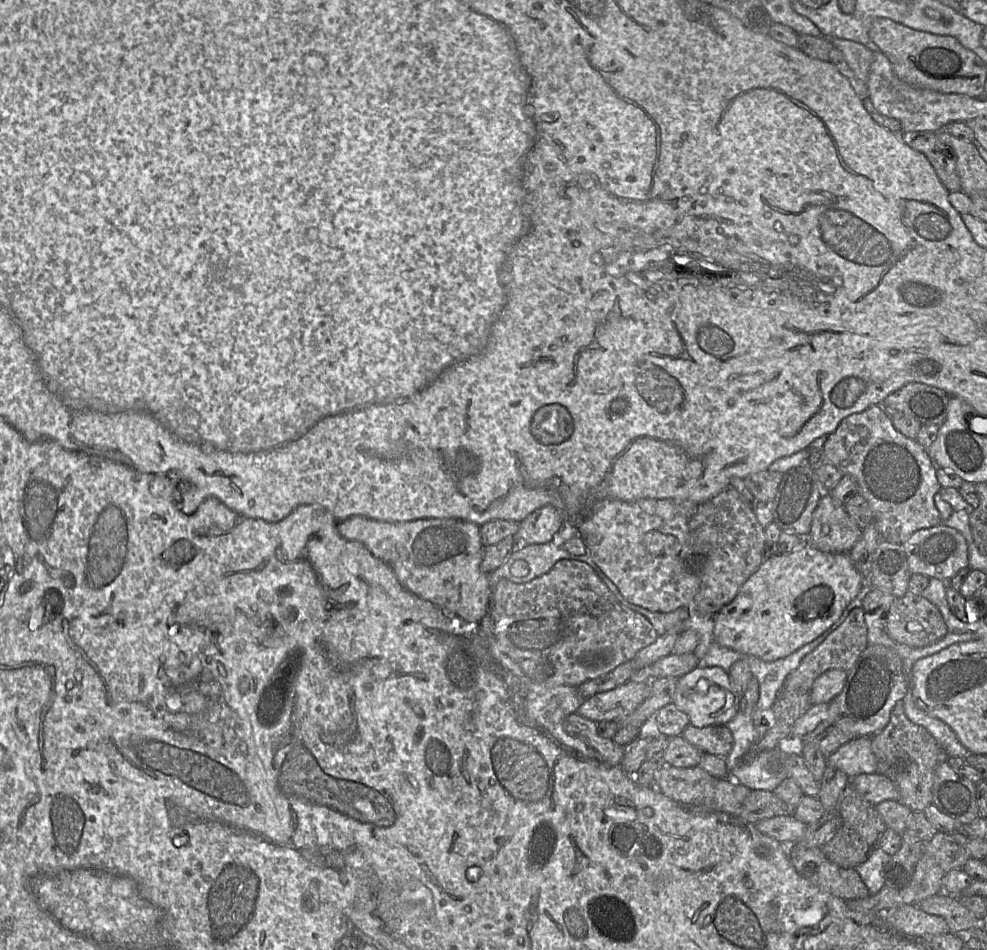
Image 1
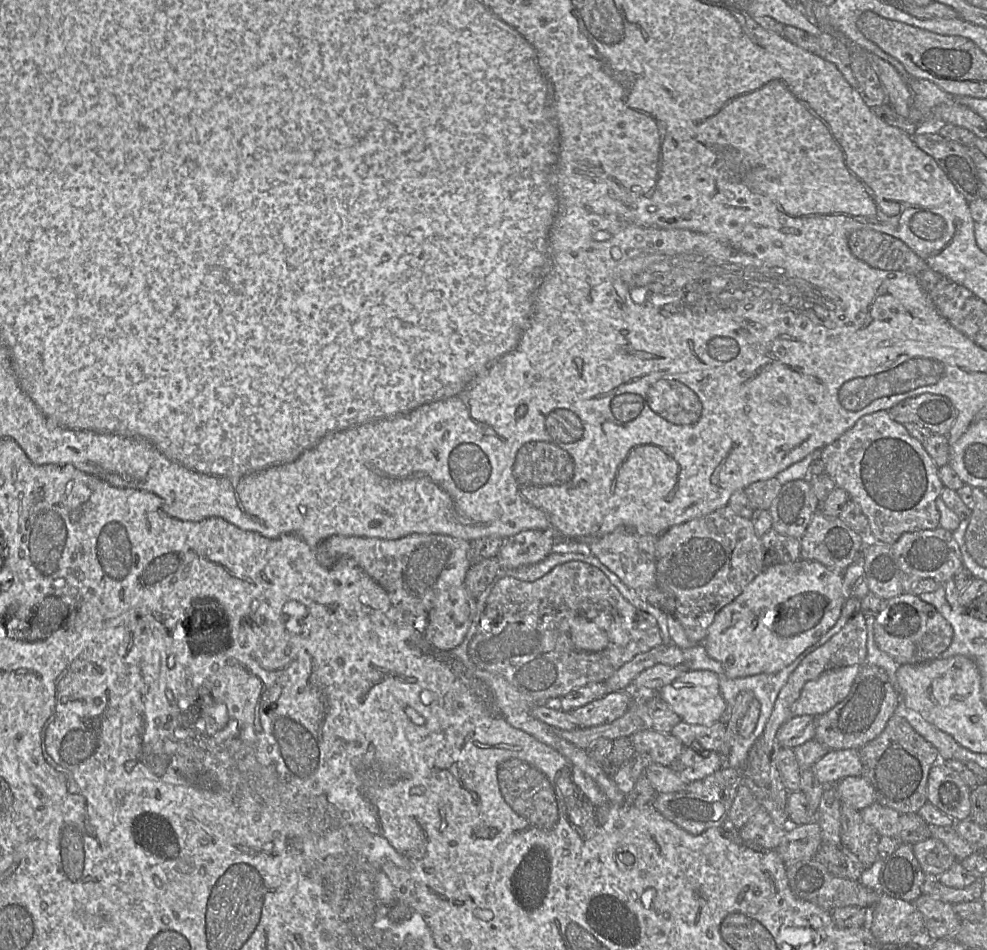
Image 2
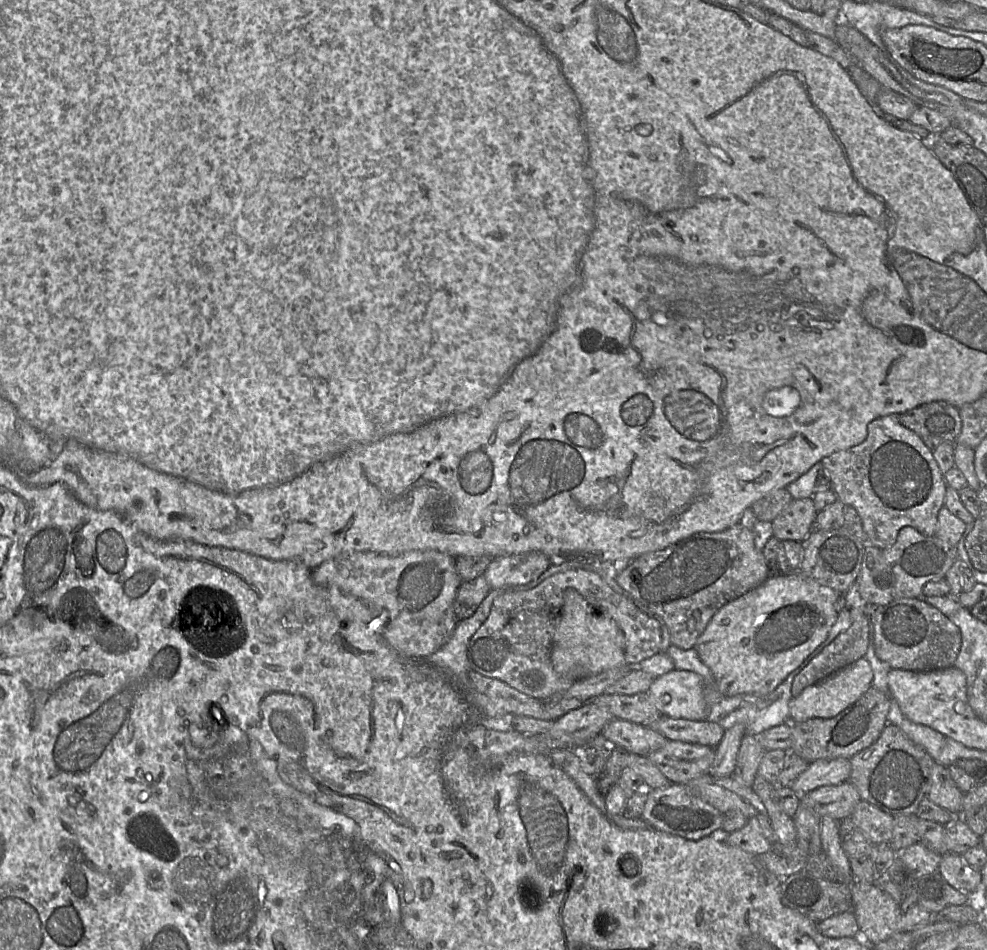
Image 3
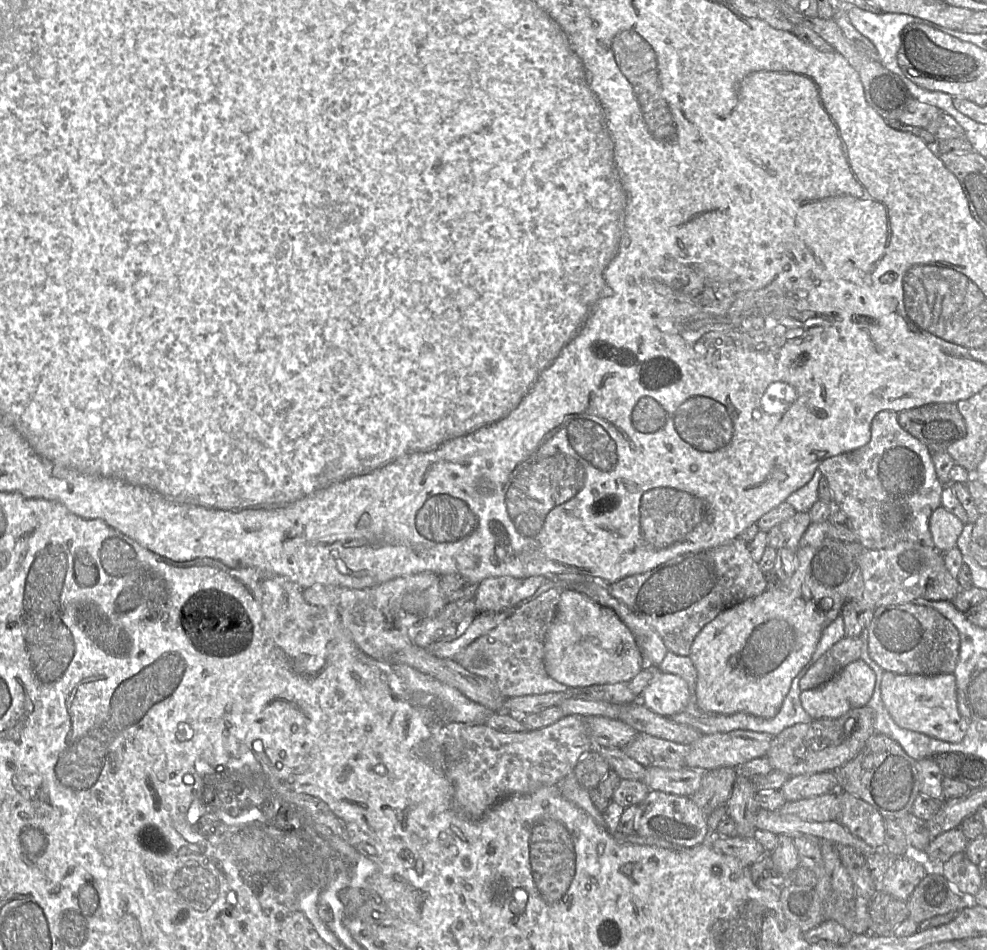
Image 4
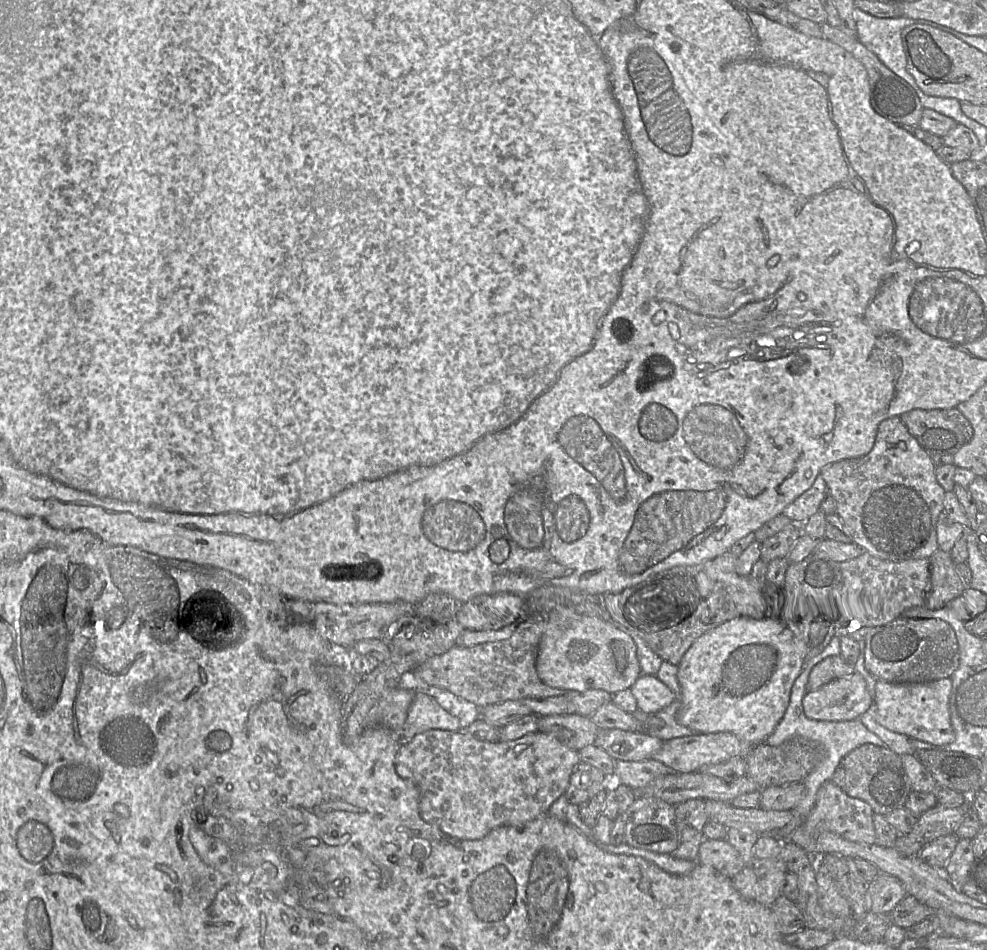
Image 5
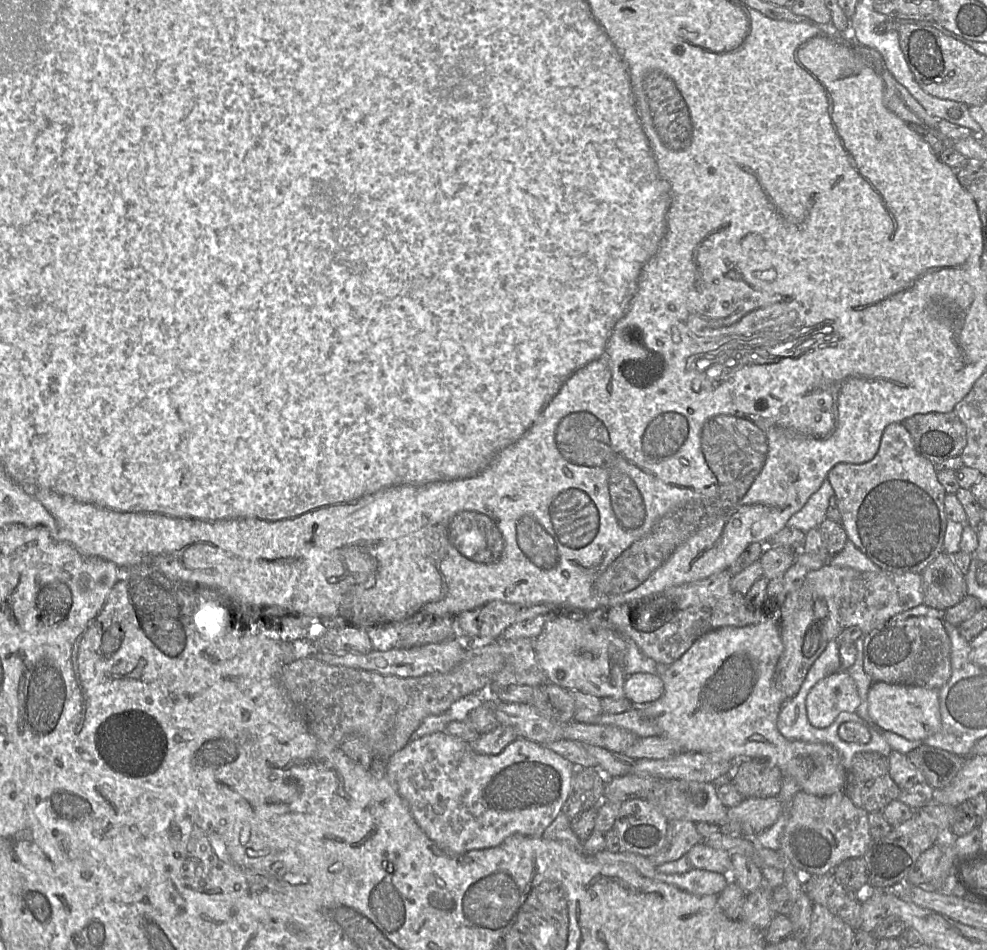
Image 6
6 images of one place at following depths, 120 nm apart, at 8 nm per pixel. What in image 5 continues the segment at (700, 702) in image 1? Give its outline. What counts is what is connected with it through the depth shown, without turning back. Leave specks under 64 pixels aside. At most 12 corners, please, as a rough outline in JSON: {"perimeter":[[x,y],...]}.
{"perimeter":[[641,672],[631,691],[638,710],[652,713],[675,695],[656,675]]}

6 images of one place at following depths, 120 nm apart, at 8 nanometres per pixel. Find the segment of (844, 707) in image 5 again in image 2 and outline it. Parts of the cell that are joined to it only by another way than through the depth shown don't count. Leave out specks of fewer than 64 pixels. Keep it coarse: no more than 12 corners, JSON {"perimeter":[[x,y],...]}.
{"perimeter":[[860,668],[831,669],[807,682],[792,716],[818,717],[847,697]]}

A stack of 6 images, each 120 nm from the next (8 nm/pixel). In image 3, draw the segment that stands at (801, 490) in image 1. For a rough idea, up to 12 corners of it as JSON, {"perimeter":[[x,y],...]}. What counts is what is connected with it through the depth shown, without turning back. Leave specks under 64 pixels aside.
{"perimeter":[[813,497],[793,499],[772,521],[773,536],[801,543],[817,513]]}

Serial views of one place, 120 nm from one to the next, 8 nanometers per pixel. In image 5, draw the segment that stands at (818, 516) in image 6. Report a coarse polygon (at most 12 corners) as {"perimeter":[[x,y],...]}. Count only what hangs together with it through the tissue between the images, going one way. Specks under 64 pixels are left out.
{"perimeter":[[819,474],[813,485],[785,507],[794,522],[820,510],[826,488]]}

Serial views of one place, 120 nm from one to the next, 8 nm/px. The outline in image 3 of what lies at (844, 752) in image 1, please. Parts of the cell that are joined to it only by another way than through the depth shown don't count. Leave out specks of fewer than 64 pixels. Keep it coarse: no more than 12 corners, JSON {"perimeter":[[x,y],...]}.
{"perimeter":[[850,759],[810,763],[788,787],[804,795],[849,780]]}

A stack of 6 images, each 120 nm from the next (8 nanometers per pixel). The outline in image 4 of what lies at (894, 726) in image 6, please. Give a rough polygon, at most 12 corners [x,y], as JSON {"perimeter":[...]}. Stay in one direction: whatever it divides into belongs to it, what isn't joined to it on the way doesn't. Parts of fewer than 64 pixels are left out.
{"perimeter":[[884,671],[880,691],[901,728],[949,743],[967,723],[953,673]]}

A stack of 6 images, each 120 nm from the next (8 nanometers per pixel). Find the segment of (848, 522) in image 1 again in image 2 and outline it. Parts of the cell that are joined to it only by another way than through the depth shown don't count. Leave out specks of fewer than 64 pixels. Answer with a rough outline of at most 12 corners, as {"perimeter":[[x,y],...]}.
{"perimeter":[[818,508],[802,559],[844,572],[866,537]]}

